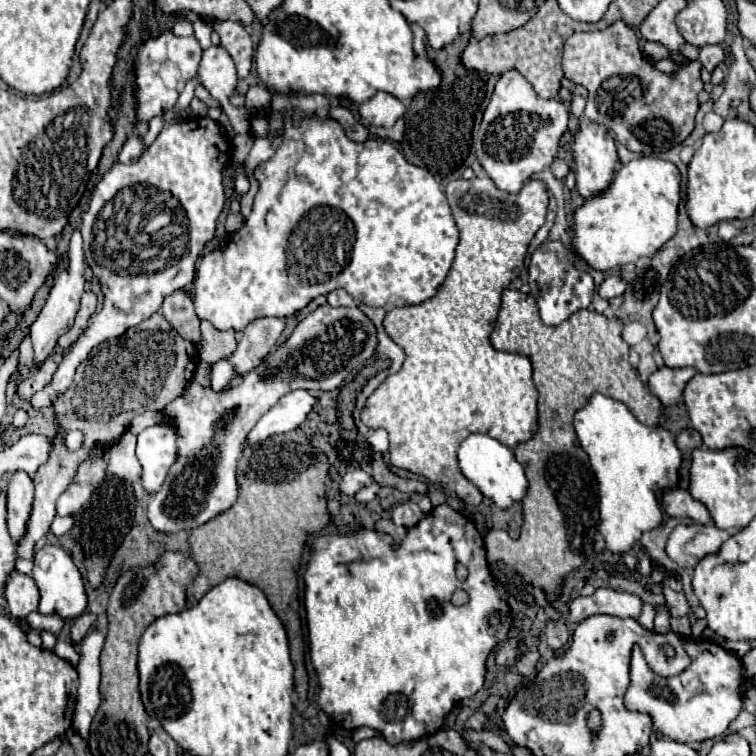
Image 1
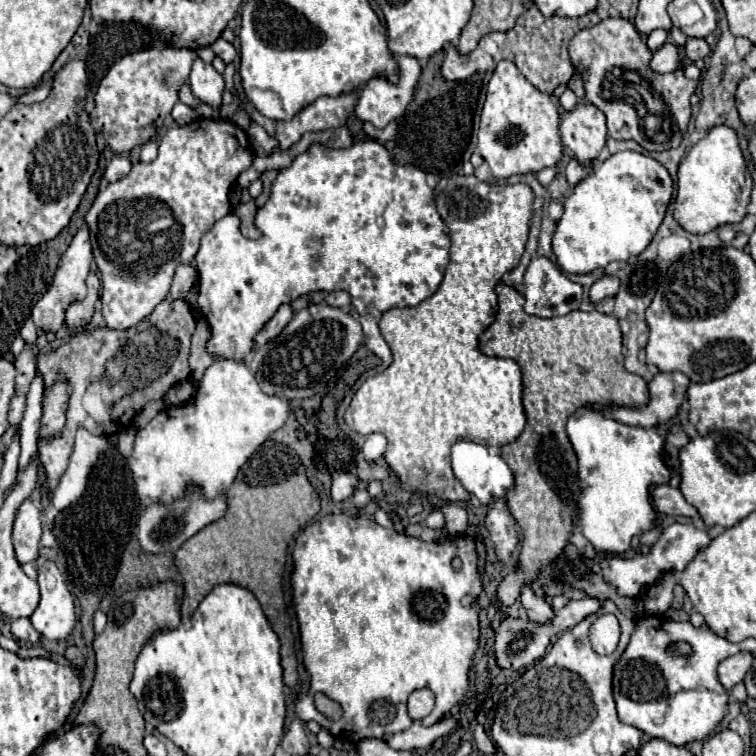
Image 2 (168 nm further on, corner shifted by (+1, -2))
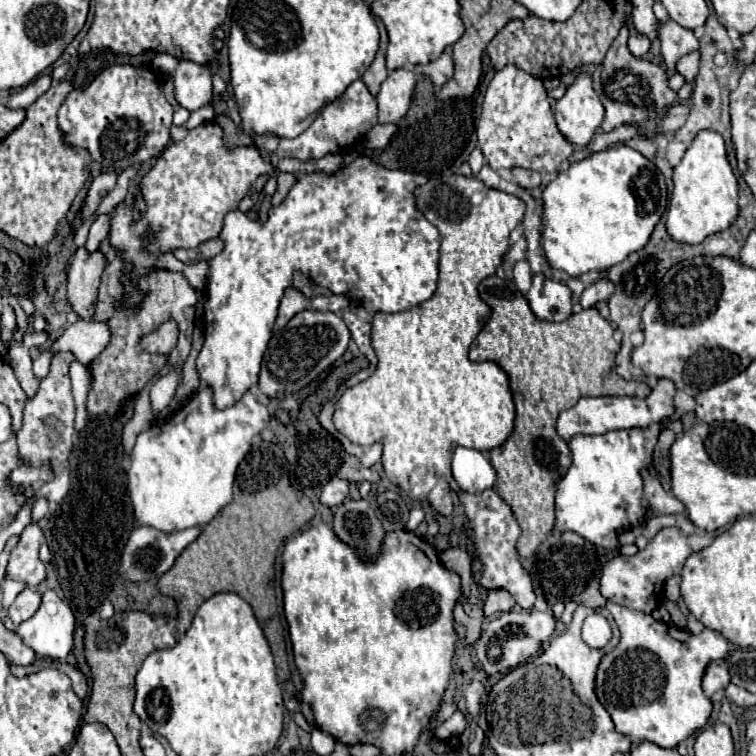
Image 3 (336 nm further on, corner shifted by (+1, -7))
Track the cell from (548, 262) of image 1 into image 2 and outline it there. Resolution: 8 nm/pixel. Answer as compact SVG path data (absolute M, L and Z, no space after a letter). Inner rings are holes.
M534 256L524 274L524 298L526 298L524 302L526 314L538 316L538 318L554 318L580 308L582 286L568 280L548 258Z

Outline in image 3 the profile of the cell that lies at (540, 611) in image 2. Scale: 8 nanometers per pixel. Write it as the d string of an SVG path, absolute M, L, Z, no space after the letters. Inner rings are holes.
M486 489L480 495L470 495L470 493L460 493L460 501L466 509L466 519L468 519L468 527L474 535L474 547L484 563L484 573L482 573L482 585L486 589L506 589L510 591L510 595L514 597L514 601L530 611L534 607L536 595L532 589L532 579L530 575L524 571L524 567L518 561L518 551L516 551L516 543L520 537L520 525L512 513L512 509L500 499L500 495L494 489Z

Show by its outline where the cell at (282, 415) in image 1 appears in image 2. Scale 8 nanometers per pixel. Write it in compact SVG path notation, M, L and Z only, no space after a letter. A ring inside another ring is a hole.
M214 360L204 372L204 378L198 382L196 394L188 404L162 410L154 420L138 430L132 454L128 456L128 466L134 476L140 504L172 504L172 500L186 496L190 486L198 486L204 500L214 500L230 488L242 464L252 456L252 452L266 440L270 432L278 430L286 422L286 418L288 400L264 394L244 362Z

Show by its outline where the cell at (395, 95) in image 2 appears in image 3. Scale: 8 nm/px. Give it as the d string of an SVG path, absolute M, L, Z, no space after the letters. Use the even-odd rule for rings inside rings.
M394 69L388 73L386 81L380 85L376 95L378 101L378 123L398 123L412 101L412 91L416 85L416 73L410 69Z

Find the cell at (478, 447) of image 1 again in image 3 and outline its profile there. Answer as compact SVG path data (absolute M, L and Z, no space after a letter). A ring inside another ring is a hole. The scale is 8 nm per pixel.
M456 447L452 457L452 475L460 489L472 495L494 489L498 481L490 459L482 451L468 447Z

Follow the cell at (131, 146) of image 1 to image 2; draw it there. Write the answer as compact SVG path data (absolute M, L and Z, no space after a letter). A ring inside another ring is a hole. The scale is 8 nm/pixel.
M118 154L108 162L108 166L104 170L104 178L106 178L106 182L116 182L116 180L124 178L130 172L130 168L132 166L128 160L128 154Z

